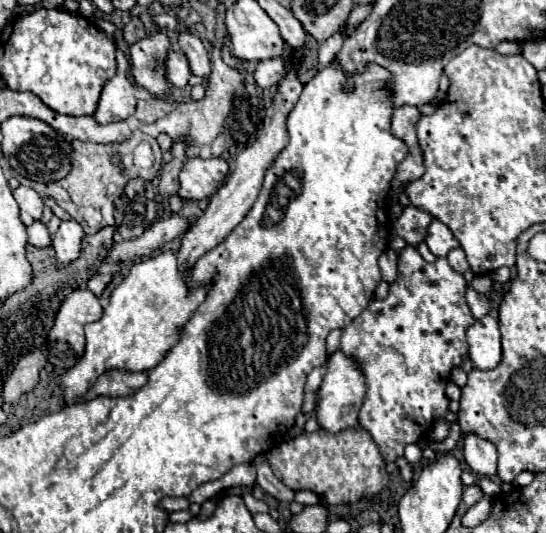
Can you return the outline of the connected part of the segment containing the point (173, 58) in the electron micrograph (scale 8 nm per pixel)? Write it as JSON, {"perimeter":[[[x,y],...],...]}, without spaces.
{"perimeter":[[[170,51],[170,53],[168,53],[166,71],[168,71],[170,83],[176,85],[176,87],[186,87],[190,75],[192,75],[190,65],[188,65],[188,59],[184,57],[182,51]]]}

